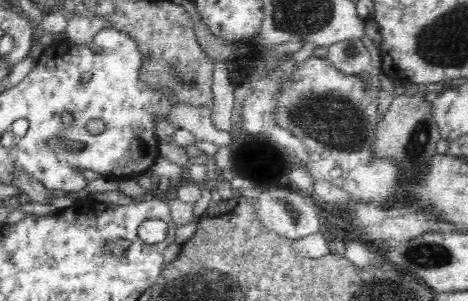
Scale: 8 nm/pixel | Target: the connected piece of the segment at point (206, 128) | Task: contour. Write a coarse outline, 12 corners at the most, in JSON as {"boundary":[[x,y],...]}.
{"boundary":[[184,103],[173,112],[197,139],[232,146],[230,132],[215,127],[210,104]]}

